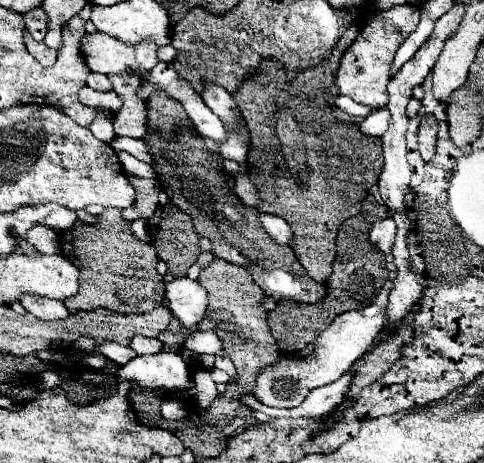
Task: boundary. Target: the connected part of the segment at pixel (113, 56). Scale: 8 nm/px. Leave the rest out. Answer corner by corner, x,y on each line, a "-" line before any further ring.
107,33
85,35
81,39
81,49
85,55
85,63
91,67
91,71
119,73
123,69
135,69
141,79
147,77
147,71
141,71
135,63
135,49
123,45

